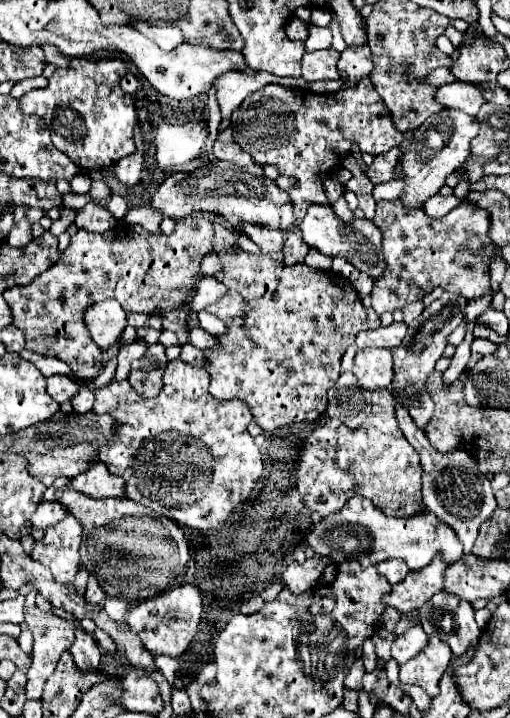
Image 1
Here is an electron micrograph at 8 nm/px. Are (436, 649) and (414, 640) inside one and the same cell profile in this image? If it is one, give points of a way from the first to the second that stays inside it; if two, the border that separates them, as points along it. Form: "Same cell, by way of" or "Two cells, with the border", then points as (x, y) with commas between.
Two cells, with the border (400, 666), (406, 663), (406, 661), (413, 659), (428, 645), (429, 636)

